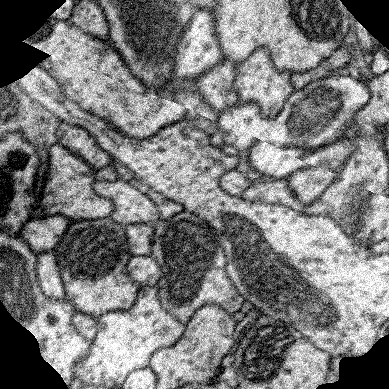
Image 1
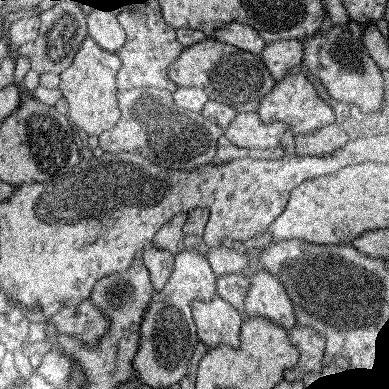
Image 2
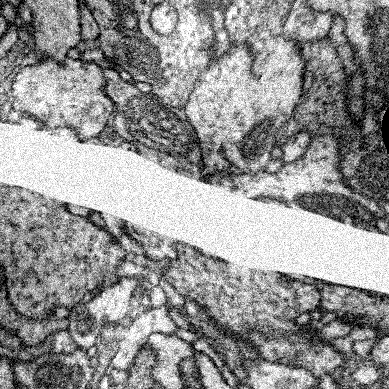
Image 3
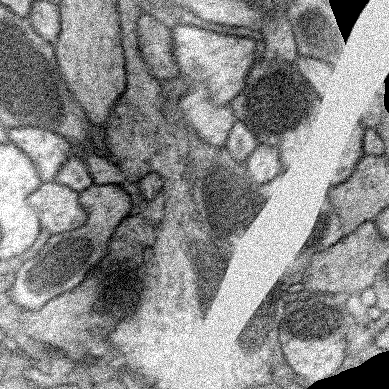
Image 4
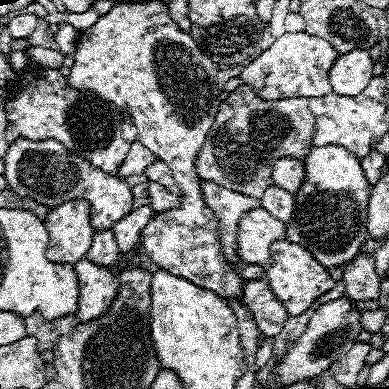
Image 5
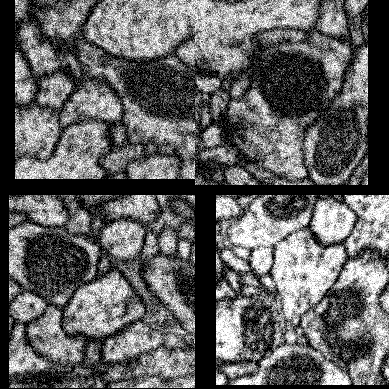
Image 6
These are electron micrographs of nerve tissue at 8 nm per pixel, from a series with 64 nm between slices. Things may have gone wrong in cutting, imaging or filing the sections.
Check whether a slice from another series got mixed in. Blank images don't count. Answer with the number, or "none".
3

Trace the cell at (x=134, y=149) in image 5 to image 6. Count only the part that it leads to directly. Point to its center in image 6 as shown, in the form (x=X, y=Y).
(x=346, y=326)

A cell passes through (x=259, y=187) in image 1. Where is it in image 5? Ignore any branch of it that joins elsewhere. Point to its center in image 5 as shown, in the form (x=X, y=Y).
(x=158, y=172)

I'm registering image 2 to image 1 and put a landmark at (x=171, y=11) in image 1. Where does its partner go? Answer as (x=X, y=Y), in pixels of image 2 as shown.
(x=315, y=309)

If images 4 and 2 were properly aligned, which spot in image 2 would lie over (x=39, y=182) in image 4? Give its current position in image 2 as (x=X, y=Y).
(x=244, y=327)

